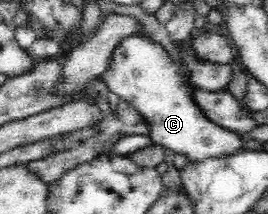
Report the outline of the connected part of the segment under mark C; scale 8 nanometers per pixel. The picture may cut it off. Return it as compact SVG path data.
M132 34L118 43L112 50L107 68L101 73L100 77L108 90L137 109L140 116L146 121L152 143L163 145L165 149L172 151L175 156L182 156L190 163L204 161L208 158L226 158L234 155L236 151L245 150L244 139L231 133L230 130L215 125L205 117L202 109L199 109L195 104L195 97L192 96L191 78L186 75L180 64L172 60L162 44Z

